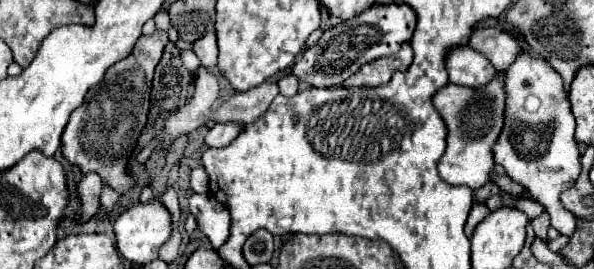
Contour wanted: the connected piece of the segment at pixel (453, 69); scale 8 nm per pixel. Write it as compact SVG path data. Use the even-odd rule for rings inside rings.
M457 47L447 55L447 71L451 83L471 89L483 87L497 75L497 69L483 57L483 53L471 47Z

